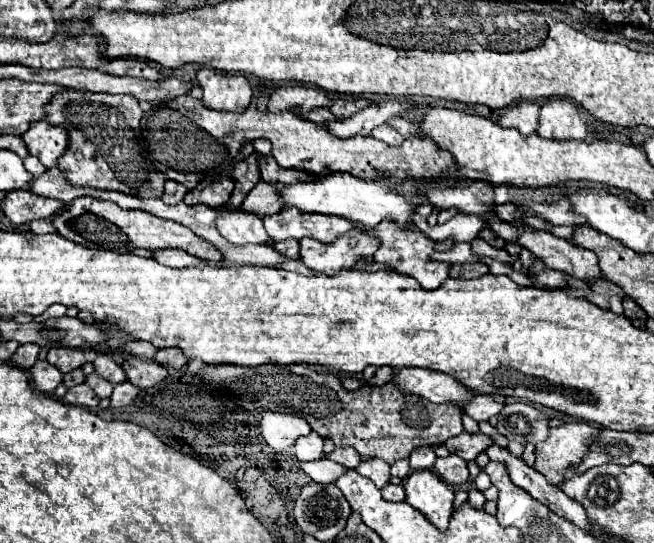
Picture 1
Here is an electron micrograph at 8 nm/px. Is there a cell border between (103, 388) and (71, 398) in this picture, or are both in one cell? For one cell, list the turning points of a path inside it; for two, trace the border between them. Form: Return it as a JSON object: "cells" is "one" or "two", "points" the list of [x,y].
{"cells":"two","points":[[85,382],[96,393],[96,396],[99,396],[101,399]]}

